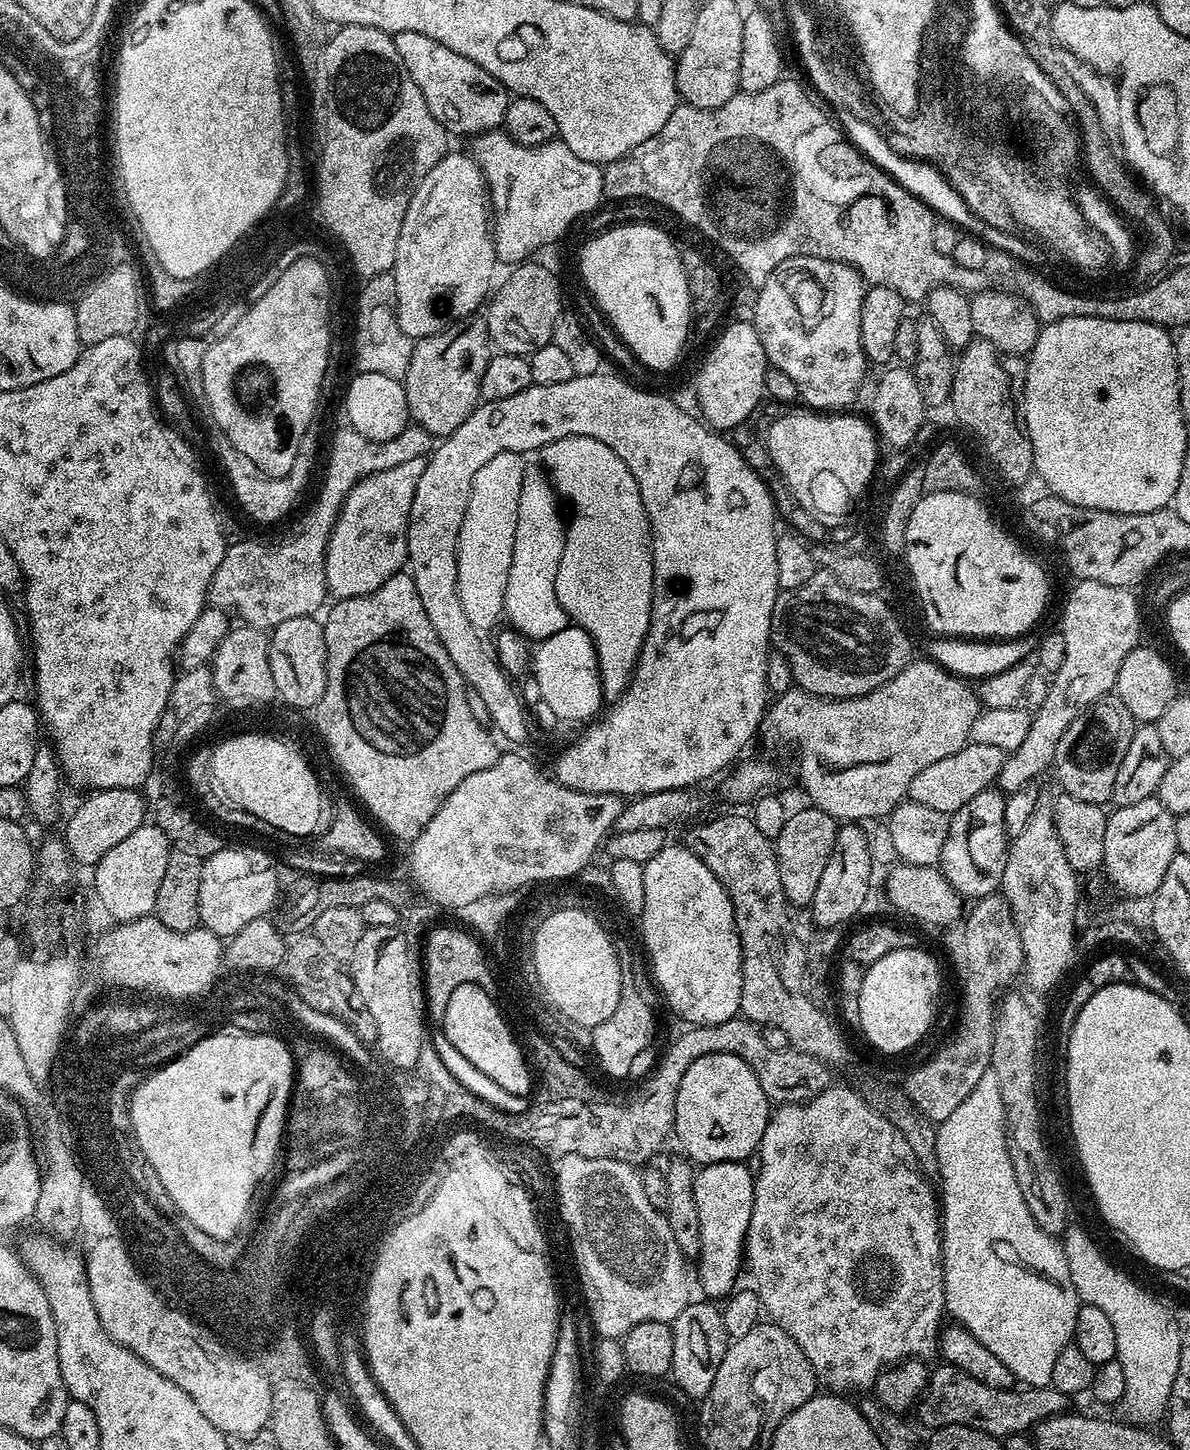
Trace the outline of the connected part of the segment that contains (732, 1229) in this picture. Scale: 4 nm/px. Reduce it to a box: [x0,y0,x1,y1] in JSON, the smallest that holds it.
[694,1160,754,1298]

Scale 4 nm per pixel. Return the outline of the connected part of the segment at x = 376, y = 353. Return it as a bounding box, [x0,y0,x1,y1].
[356,272,413,381]

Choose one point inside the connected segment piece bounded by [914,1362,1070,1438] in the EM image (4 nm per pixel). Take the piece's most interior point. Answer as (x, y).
(952, 1398)

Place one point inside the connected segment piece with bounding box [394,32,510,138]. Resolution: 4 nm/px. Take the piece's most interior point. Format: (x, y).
(467, 101)

